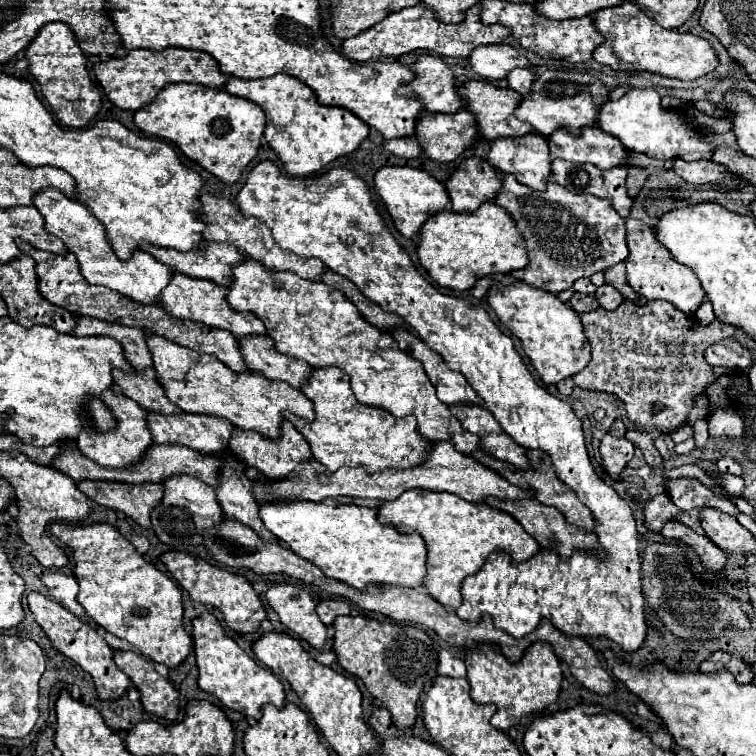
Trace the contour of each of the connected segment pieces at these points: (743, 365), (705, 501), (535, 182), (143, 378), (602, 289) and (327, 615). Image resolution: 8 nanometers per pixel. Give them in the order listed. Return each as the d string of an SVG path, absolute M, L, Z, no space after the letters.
M736 338L720 340L706 350L706 362L718 368L738 368L746 370L750 366L750 350L742 346Z
M678 478L678 480L668 480L666 486L670 488L670 496L672 496L672 502L676 508L688 512L688 510L694 510L694 508L700 508L700 506L714 506L730 516L736 516L738 508L724 500L724 498L718 498L714 492L710 492L700 480L696 478Z
M536 132L518 138L496 138L488 152L488 164L504 174L514 174L520 184L534 190L546 188L550 162L552 156L548 152L546 138Z
M154 368L134 374L116 370L112 376L114 376L114 384L122 390L122 394L138 402L144 410L156 414L182 414L182 410L178 406L172 406L172 402L166 398Z
M602 284L602 286L596 288L596 300L600 302L602 308L606 308L606 310L614 310L614 308L620 306L620 302L622 302L624 298L622 298L622 294L620 294L614 286L610 286L610 284Z
M328 598L328 600L322 600L318 606L316 606L316 612L320 616L320 620L330 626L340 614L350 614L350 602L346 600L338 600L338 598Z

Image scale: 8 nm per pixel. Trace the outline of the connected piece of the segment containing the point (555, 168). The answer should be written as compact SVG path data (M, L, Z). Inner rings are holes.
M566 160L552 162L552 180L574 194L592 194L610 200L622 218L628 218L632 198L626 194L626 166L600 170L592 164L574 164Z

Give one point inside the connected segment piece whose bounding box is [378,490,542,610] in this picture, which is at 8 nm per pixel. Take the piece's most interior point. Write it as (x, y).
(460, 535)

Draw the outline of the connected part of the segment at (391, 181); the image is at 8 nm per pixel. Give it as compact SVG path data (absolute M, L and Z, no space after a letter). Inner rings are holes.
M382 166L374 172L374 190L384 202L388 214L394 220L394 226L398 232L406 238L412 238L418 234L422 224L436 212L444 210L448 206L448 194L442 182L432 178L428 172L410 168L410 166Z

